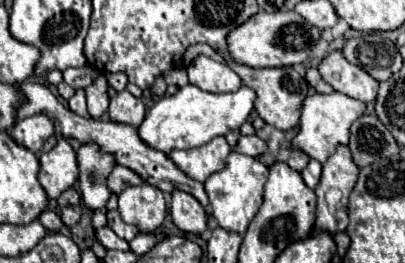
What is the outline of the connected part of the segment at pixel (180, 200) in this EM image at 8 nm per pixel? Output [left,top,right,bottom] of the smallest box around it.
[170,190,208,234]

